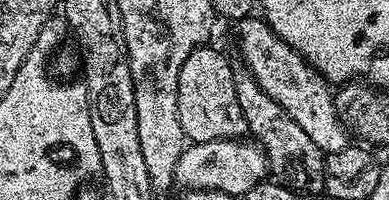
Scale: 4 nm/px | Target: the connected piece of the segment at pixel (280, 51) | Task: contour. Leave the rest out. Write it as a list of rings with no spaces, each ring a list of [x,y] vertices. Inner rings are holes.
[[[248,17],[236,20],[235,27],[241,30],[240,62],[259,81],[259,89],[272,97],[278,105],[283,105],[287,117],[299,124],[299,129],[319,145],[326,153],[350,146],[351,136],[339,121],[333,104],[334,88],[328,79],[322,77],[299,52],[291,49],[269,28],[264,18]]]

